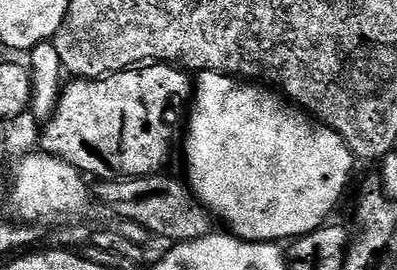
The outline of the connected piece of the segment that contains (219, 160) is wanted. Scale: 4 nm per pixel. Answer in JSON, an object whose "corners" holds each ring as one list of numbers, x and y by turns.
{"corners":[[216,71,198,72,193,83,193,102,189,107,191,120,186,120,187,140,183,143,183,151,187,154,187,179,186,186,194,195,199,206,205,208,216,219,223,219,228,232,236,239,243,239,246,243,274,243,278,244,279,239,290,241,299,238,300,235,307,235,310,231,316,231,328,222,327,219,335,211,347,182,351,179,351,170,357,166,357,160,351,151,343,143,343,138,333,130,332,127,320,125,312,116,302,109,296,109,282,94,271,89,264,89,251,81,244,81,233,75,222,75]]}

